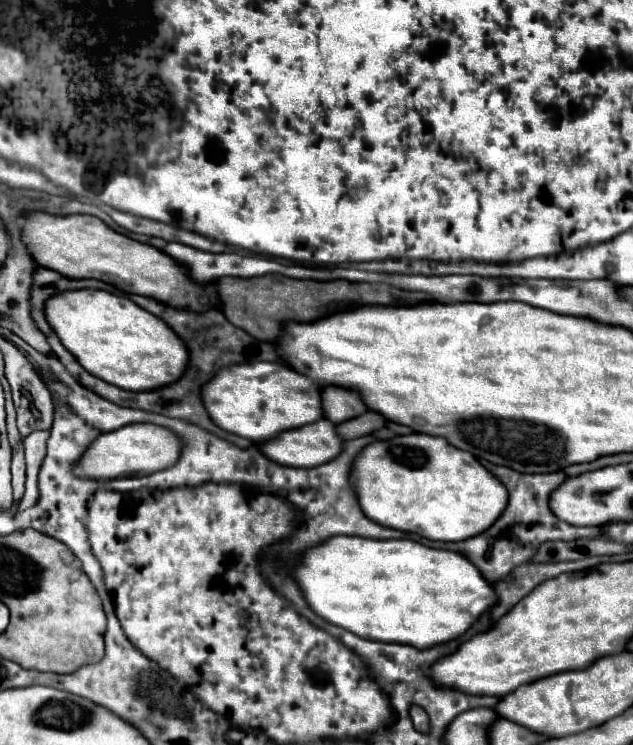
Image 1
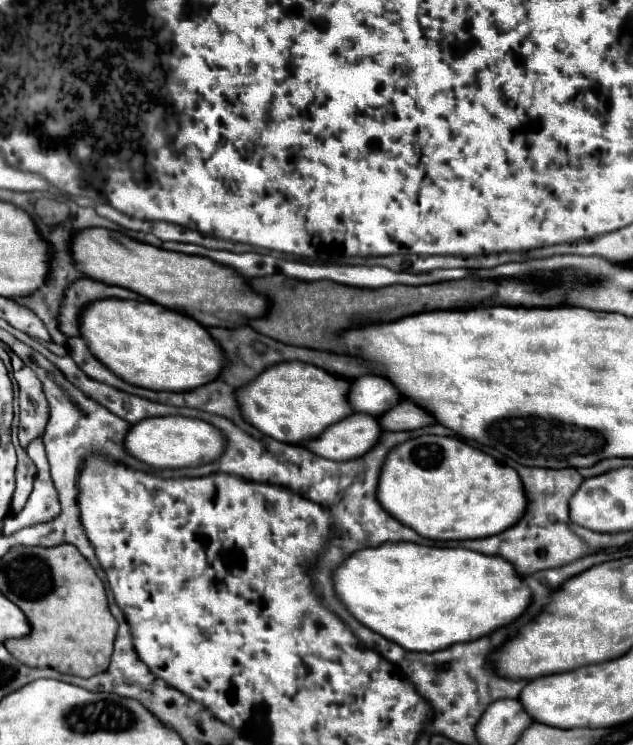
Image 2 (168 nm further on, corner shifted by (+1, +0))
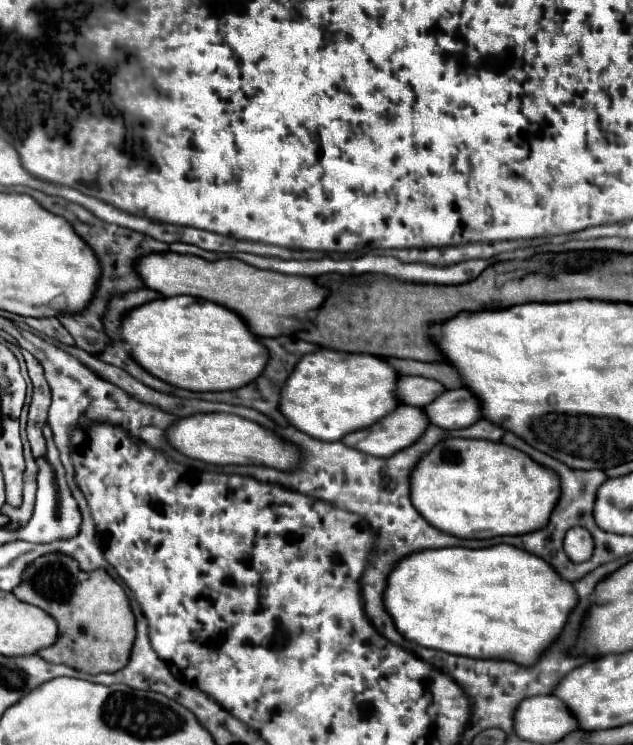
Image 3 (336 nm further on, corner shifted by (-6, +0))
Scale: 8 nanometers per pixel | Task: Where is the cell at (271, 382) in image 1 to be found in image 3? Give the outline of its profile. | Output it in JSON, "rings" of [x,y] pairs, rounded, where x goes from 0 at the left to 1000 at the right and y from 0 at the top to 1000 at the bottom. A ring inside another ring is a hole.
{"rings":[[[506,466],[502,471],[480,477],[480,482],[474,482],[474,487],[468,490],[464,501],[449,514],[442,525],[442,552],[468,576],[487,581],[490,587],[506,592],[537,592],[543,584],[575,576],[575,568],[578,573],[597,568],[632,544],[626,533],[626,514],[629,514],[629,498],[597,477],[547,474],[534,468]]]}

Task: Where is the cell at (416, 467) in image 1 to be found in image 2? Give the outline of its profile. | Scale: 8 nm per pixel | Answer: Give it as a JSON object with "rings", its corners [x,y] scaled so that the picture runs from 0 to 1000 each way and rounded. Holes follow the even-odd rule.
{"rings":[[[665,584],[656,589],[643,589],[611,608],[599,635],[596,672],[630,702],[656,710],[662,718],[684,726],[760,723],[785,718],[814,705],[829,689],[829,659],[814,630],[788,624],[779,613],[738,597],[722,587],[690,584]]]}

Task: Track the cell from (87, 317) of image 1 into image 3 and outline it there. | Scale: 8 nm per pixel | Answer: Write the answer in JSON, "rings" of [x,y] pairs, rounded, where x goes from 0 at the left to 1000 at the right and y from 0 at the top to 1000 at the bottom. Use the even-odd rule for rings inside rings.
{"rings":[[[297,396],[246,401],[196,426],[193,455],[205,477],[243,506],[297,525],[379,522],[417,498],[423,468],[367,417]]]}

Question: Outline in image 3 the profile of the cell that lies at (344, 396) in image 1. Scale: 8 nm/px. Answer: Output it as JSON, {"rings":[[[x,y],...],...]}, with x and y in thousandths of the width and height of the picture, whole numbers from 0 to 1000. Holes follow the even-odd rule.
{"rings":[[[632,506],[629,509],[629,536],[641,544],[654,546],[673,546],[682,541],[692,530],[701,528],[701,517],[689,509],[673,509],[673,506]]]}

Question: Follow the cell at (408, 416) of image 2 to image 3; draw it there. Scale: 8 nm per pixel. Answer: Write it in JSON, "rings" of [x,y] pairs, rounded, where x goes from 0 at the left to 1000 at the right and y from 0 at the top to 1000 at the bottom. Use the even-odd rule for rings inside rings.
{"rings":[[[717,522],[695,530],[676,546],[670,546],[679,568],[701,576],[730,576],[761,562],[761,546],[752,530],[739,522]]]}

